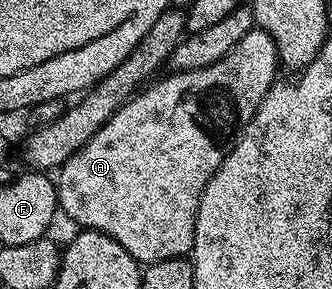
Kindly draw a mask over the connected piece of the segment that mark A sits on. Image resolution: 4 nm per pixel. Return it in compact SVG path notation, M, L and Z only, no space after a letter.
M255 28L224 56L224 60L216 60L216 64L208 64L208 68L170 72L167 78L159 77L123 104L102 125L100 132L57 171L59 211L79 222L79 227L112 236L112 240L140 264L189 255L194 249L200 196L226 158L232 140L241 135L256 108L260 108L260 100L264 100L276 81L277 70L280 70L280 63L272 36Z

